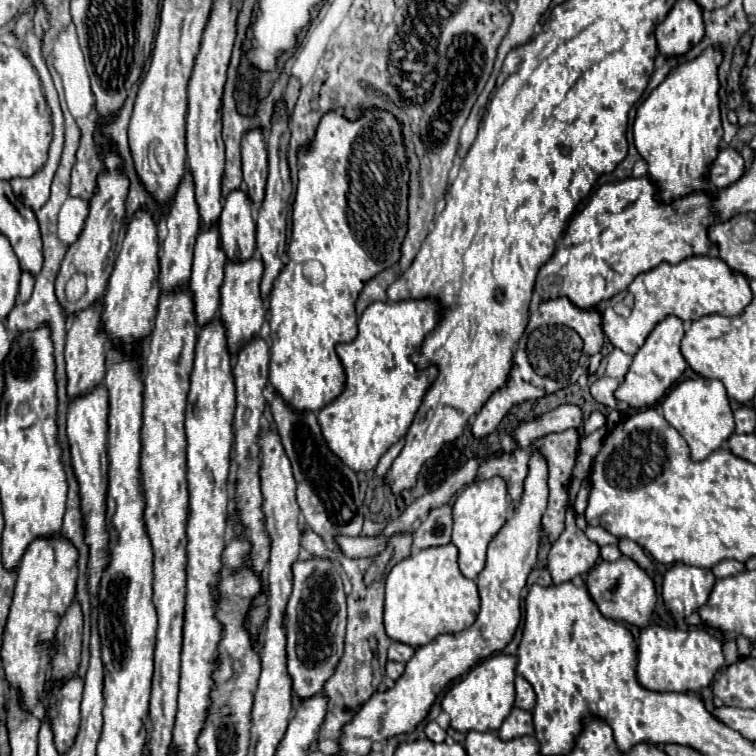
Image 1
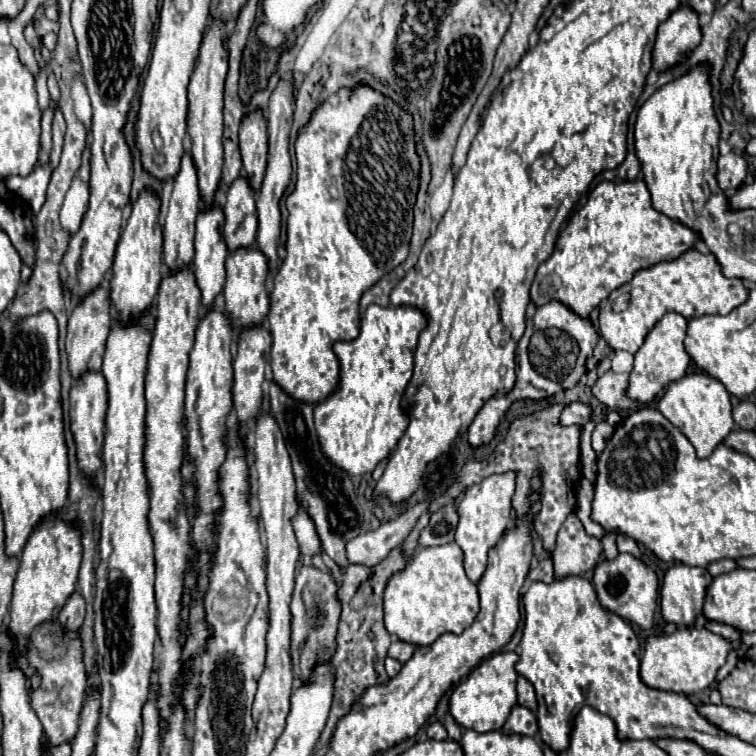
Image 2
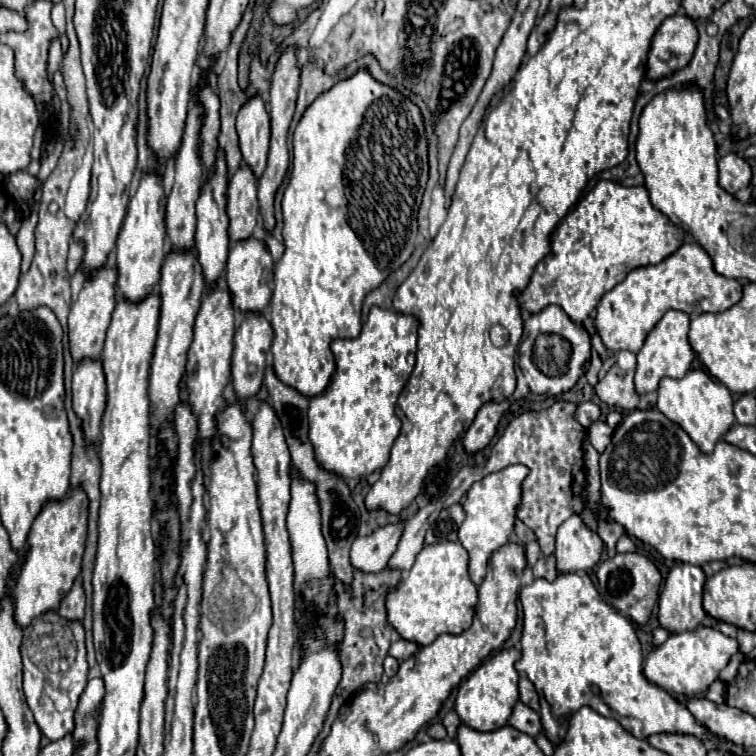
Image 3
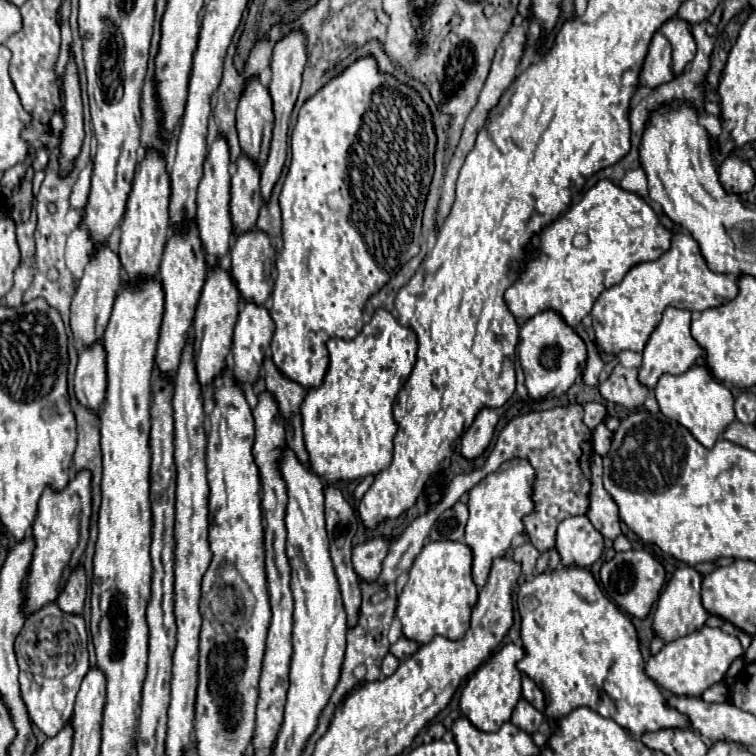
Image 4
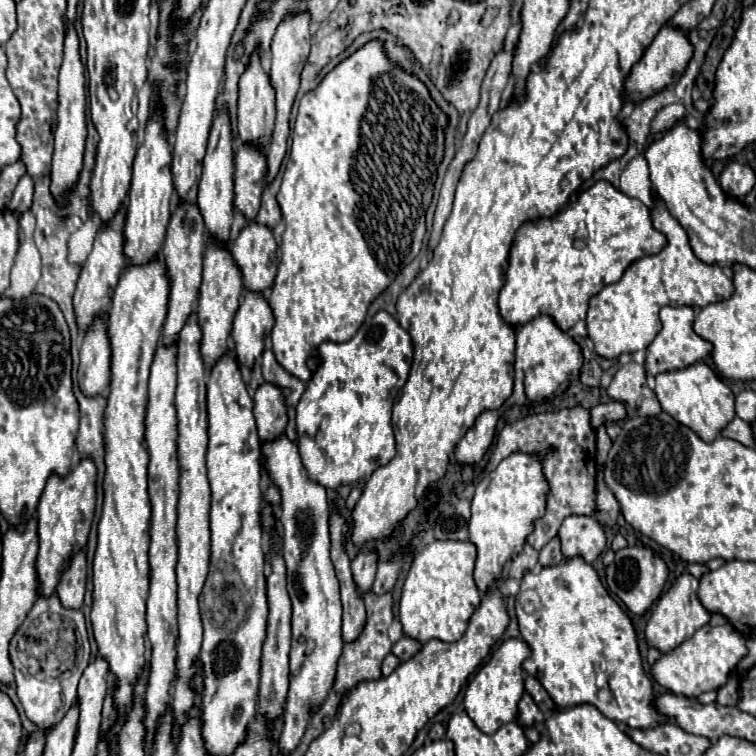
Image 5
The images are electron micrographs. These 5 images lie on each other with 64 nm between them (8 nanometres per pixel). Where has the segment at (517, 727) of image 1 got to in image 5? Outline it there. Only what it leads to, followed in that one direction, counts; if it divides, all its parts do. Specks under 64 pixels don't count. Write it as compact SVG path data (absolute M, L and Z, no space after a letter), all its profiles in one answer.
M524 694L522 700L520 700L520 704L518 704L518 724L522 728L528 728L528 726L540 724L542 720L544 720L544 716L538 710L538 706L534 704L534 700L528 694Z

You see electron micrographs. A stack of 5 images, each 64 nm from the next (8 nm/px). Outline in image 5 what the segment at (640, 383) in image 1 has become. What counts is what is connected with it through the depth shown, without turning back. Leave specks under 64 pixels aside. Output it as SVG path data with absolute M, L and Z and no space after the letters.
M664 306L660 310L660 320L662 320L662 330L656 334L652 344L646 348L646 374L648 376L658 376L662 372L674 372L692 366L700 358L708 356L712 346L710 342L702 340L700 336L694 334L692 322L694 322L694 310L690 306Z

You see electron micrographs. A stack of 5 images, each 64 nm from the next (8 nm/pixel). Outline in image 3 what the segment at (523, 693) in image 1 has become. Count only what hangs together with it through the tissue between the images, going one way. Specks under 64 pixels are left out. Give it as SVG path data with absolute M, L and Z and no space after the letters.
M520 674L520 684L518 684L518 688L520 688L520 702L528 704L534 712L538 712L538 710L540 710L540 706L538 706L538 694L536 694L536 690L534 690L534 684L532 684L524 674Z

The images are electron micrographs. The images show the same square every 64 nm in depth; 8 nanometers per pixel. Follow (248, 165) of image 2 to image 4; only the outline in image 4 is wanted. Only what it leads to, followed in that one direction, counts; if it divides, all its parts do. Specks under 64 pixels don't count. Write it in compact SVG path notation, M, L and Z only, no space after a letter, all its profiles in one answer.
M252 78L246 82L246 90L236 110L236 130L244 156L248 156L258 168L268 158L272 138L272 98L260 80Z

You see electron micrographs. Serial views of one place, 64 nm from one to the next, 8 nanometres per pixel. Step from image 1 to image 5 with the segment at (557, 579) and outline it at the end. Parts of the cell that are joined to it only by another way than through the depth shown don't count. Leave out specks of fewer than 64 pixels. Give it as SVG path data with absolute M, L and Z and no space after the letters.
M568 516L560 526L558 538L566 560L580 556L588 564L592 564L606 546L604 528L590 516Z

